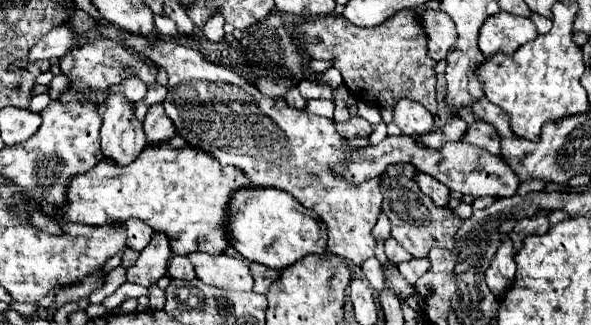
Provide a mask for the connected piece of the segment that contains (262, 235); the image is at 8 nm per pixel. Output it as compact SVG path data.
M247 186L235 190L229 200L227 234L231 246L249 262L283 270L307 254L325 254L325 224L285 190L271 186Z

